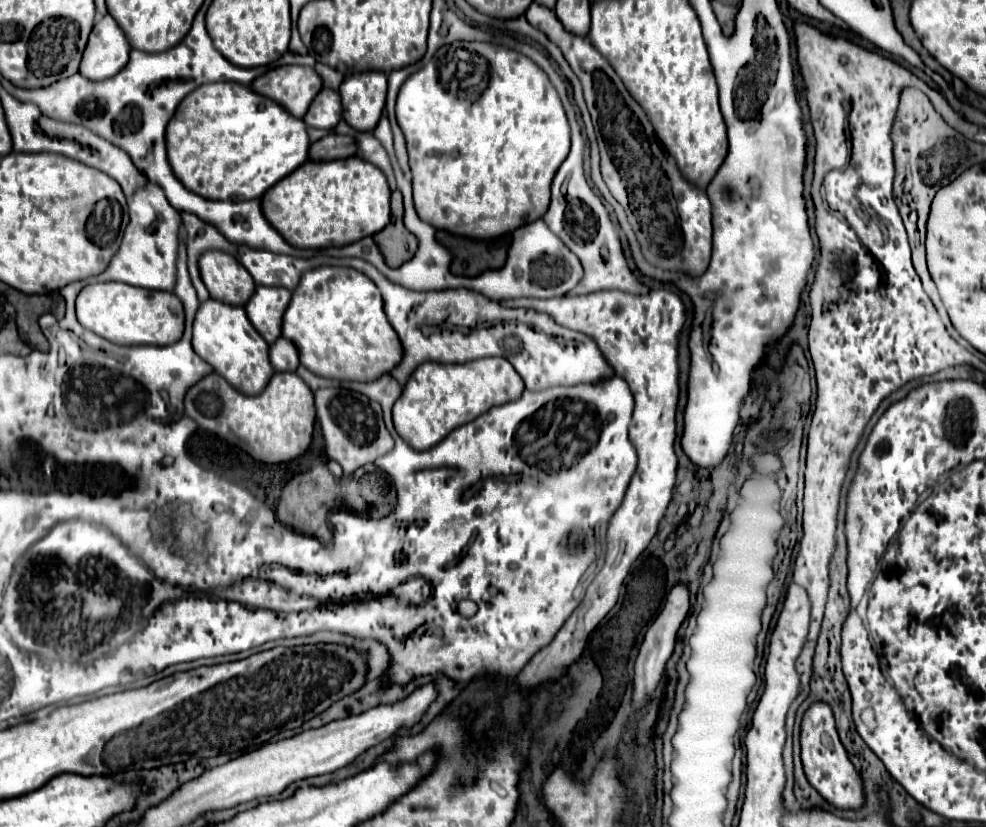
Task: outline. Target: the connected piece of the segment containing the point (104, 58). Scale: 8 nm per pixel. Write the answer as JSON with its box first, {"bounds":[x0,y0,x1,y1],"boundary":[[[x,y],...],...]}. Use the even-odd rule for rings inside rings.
{"bounds":[80,15,130,81],"boundary":[[[106,15],[92,29],[88,47],[84,49],[84,59],[80,61],[80,73],[86,79],[104,81],[128,63],[128,55],[130,45],[124,39],[122,29],[110,15]]]}

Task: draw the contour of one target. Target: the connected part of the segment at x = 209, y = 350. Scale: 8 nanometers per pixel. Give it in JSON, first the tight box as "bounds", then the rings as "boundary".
{"bounds":[192,299,274,395],"boundary":[[[216,299],[202,303],[194,319],[192,347],[206,363],[214,367],[216,373],[220,373],[220,377],[244,395],[260,395],[274,375],[268,359],[268,343],[254,329],[244,307],[226,305]]]}

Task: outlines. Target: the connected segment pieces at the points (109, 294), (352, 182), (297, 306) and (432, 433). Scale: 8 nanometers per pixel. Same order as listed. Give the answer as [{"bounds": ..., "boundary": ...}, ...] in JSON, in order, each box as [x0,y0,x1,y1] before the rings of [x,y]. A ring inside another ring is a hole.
[{"bounds":[76,283,184,345],"boundary":[[[92,283],[76,299],[78,321],[116,345],[172,345],[184,333],[184,307],[174,293],[150,291],[126,283]]]},{"bounds":[262,157,390,247],"boundary":[[[358,157],[308,161],[262,195],[262,211],[292,247],[344,247],[362,237],[374,235],[388,225],[390,187],[378,167]]]},{"bounds":[282,267,404,381],"boundary":[[[320,267],[302,275],[284,313],[282,337],[296,345],[308,371],[338,381],[376,381],[382,373],[390,373],[404,353],[384,315],[378,287],[350,267]]]},{"bounds":[394,357,522,451],"boundary":[[[484,357],[464,365],[422,363],[404,385],[400,399],[394,403],[394,427],[414,451],[424,451],[440,443],[440,439],[462,423],[470,423],[484,415],[484,411],[520,399],[522,391],[522,377],[504,357]]]}]

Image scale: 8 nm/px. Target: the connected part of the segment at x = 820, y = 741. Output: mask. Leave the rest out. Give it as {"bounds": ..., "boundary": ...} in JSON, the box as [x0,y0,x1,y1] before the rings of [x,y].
{"bounds":[800,701,862,809],"boundary":[[[816,701],[812,703],[802,717],[802,727],[800,727],[800,745],[802,745],[802,763],[808,781],[814,785],[814,789],[832,805],[840,809],[848,807],[860,807],[862,805],[862,779],[852,767],[846,749],[842,747],[836,725],[834,725],[834,715],[828,703]]]}

